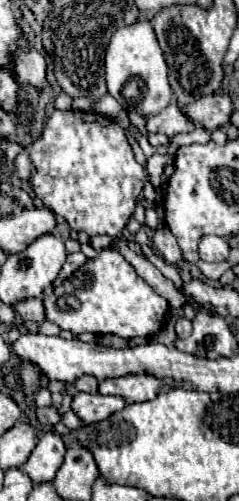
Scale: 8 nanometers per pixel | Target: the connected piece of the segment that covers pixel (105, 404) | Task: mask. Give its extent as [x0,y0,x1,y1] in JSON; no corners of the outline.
[72,393,126,423]

